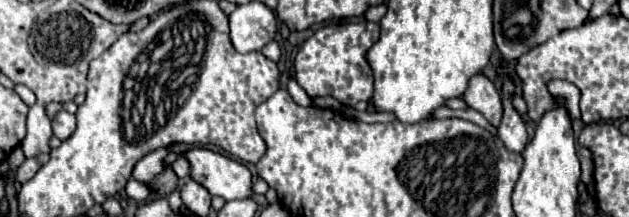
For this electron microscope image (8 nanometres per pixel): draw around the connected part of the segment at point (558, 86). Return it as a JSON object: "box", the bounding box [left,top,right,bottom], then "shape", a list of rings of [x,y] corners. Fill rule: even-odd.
{"box":[548,80,580,118],"shape":[[[550,80],[548,82],[548,90],[550,90],[552,96],[564,96],[564,104],[570,110],[572,118],[580,118],[580,108],[578,108],[580,90],[572,82],[566,82],[566,80]]]}

